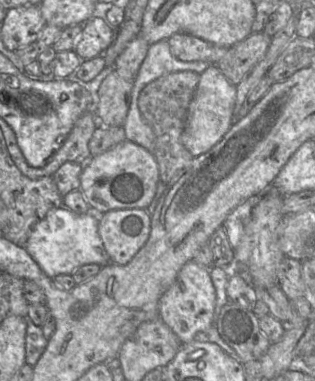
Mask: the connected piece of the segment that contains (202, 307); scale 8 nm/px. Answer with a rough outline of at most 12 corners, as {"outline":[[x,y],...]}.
{"outline":[[191,260],[161,296],[159,317],[187,344],[213,326],[209,269]]}

